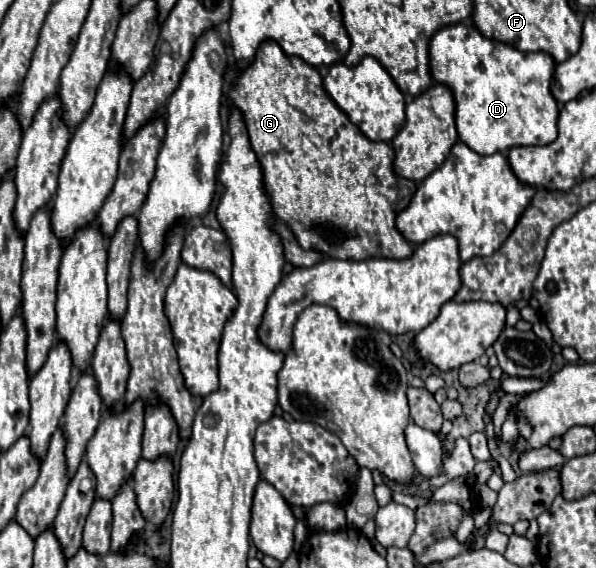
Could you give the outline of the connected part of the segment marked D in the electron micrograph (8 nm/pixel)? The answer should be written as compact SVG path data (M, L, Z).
M457 23L437 31L429 43L431 77L451 89L455 99L455 125L459 139L479 155L493 155L515 145L547 145L557 139L559 107L551 99L549 83L555 69L547 53L523 53L511 45L487 39L471 23Z

